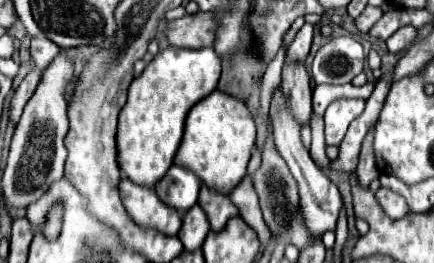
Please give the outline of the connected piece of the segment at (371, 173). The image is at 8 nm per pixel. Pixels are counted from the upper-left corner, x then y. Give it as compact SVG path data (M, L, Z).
M374 125L370 127L368 135L362 141L362 149L360 149L360 161L358 161L358 181L362 187L368 187L372 179L378 179L380 171L376 169L376 161L374 161L374 149L372 149L372 139L374 139Z

